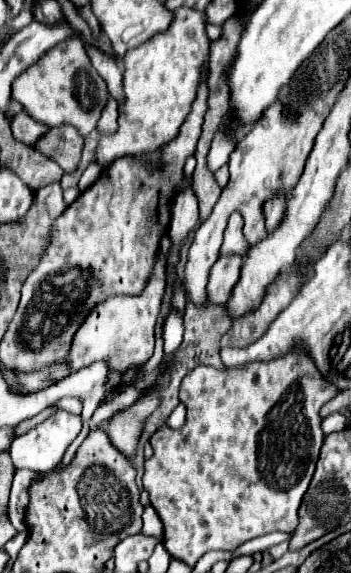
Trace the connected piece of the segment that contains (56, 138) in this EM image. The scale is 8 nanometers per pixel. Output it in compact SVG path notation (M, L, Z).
M60 126L52 128L34 148L38 148L46 158L54 160L66 174L70 174L78 168L84 136L80 136L74 126Z

